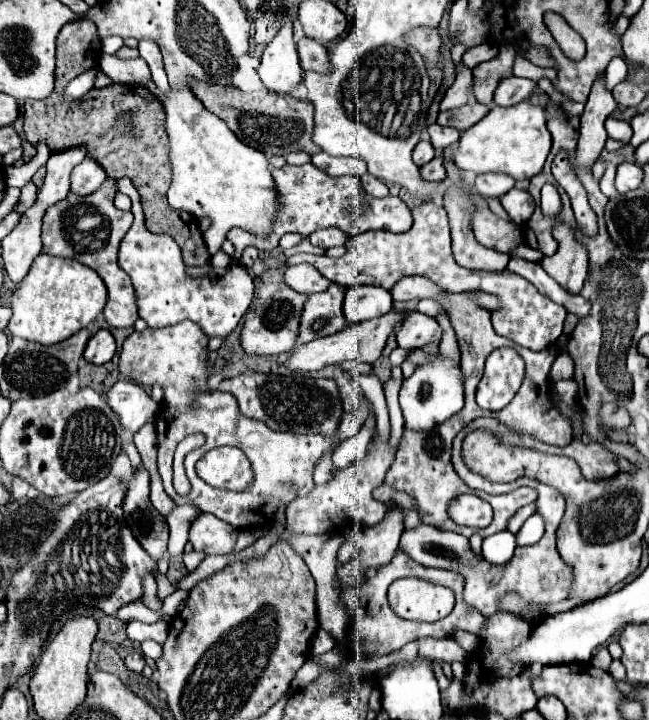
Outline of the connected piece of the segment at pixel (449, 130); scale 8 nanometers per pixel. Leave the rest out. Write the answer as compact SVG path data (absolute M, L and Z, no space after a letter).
M429 125L429 135L431 135L431 145L435 147L437 153L441 153L445 147L453 145L459 141L459 131L453 127L441 127L441 125Z

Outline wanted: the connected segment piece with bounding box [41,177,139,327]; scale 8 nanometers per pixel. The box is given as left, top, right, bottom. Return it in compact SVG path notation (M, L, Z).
M107 177L95 193L77 195L71 191L63 201L51 205L43 215L43 233L41 233L43 253L77 259L87 267L91 267L93 271L97 271L109 291L107 305L103 311L107 323L111 327L133 327L133 323L139 319L135 305L135 291L129 275L119 267L117 259L119 243L133 223L133 213L117 209L113 205L115 195L117 195L115 179Z

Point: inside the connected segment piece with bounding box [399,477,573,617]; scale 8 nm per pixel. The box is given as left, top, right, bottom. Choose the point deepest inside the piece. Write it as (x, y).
(537, 574)

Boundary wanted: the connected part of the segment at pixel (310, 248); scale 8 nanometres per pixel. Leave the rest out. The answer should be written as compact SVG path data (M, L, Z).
M305 239L303 243L299 243L299 245L291 247L291 249L285 249L285 257L297 255L297 253L315 253L315 255L325 255L325 251L323 251L321 247L315 247L315 245L311 245L307 239Z

